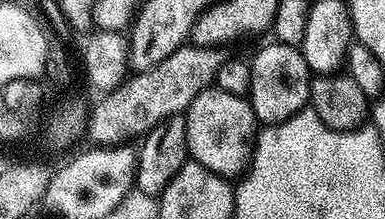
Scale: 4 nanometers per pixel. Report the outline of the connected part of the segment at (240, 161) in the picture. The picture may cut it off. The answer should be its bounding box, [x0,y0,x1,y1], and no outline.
[186,87,258,179]

